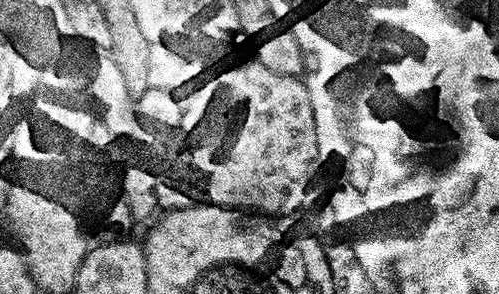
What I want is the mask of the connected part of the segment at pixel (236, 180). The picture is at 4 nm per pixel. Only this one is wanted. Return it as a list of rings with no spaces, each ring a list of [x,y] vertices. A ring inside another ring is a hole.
[[[225,45],[215,48],[210,57],[207,57],[207,64],[201,77],[182,94],[179,115],[175,118],[175,126],[166,132],[165,138],[158,144],[157,151],[159,151],[159,156],[155,159],[153,174],[155,176],[156,201],[160,208],[174,209],[190,207],[193,203],[212,203],[222,207],[246,209],[248,212],[262,213],[268,217],[294,217],[299,221],[308,219],[312,223],[310,226],[314,232],[319,235],[329,233],[333,229],[336,230],[335,215],[325,202],[325,175],[319,162],[317,133],[313,125],[313,105],[309,105],[307,84],[302,78],[279,75],[273,69],[265,68],[260,61],[252,57],[236,61]]]

